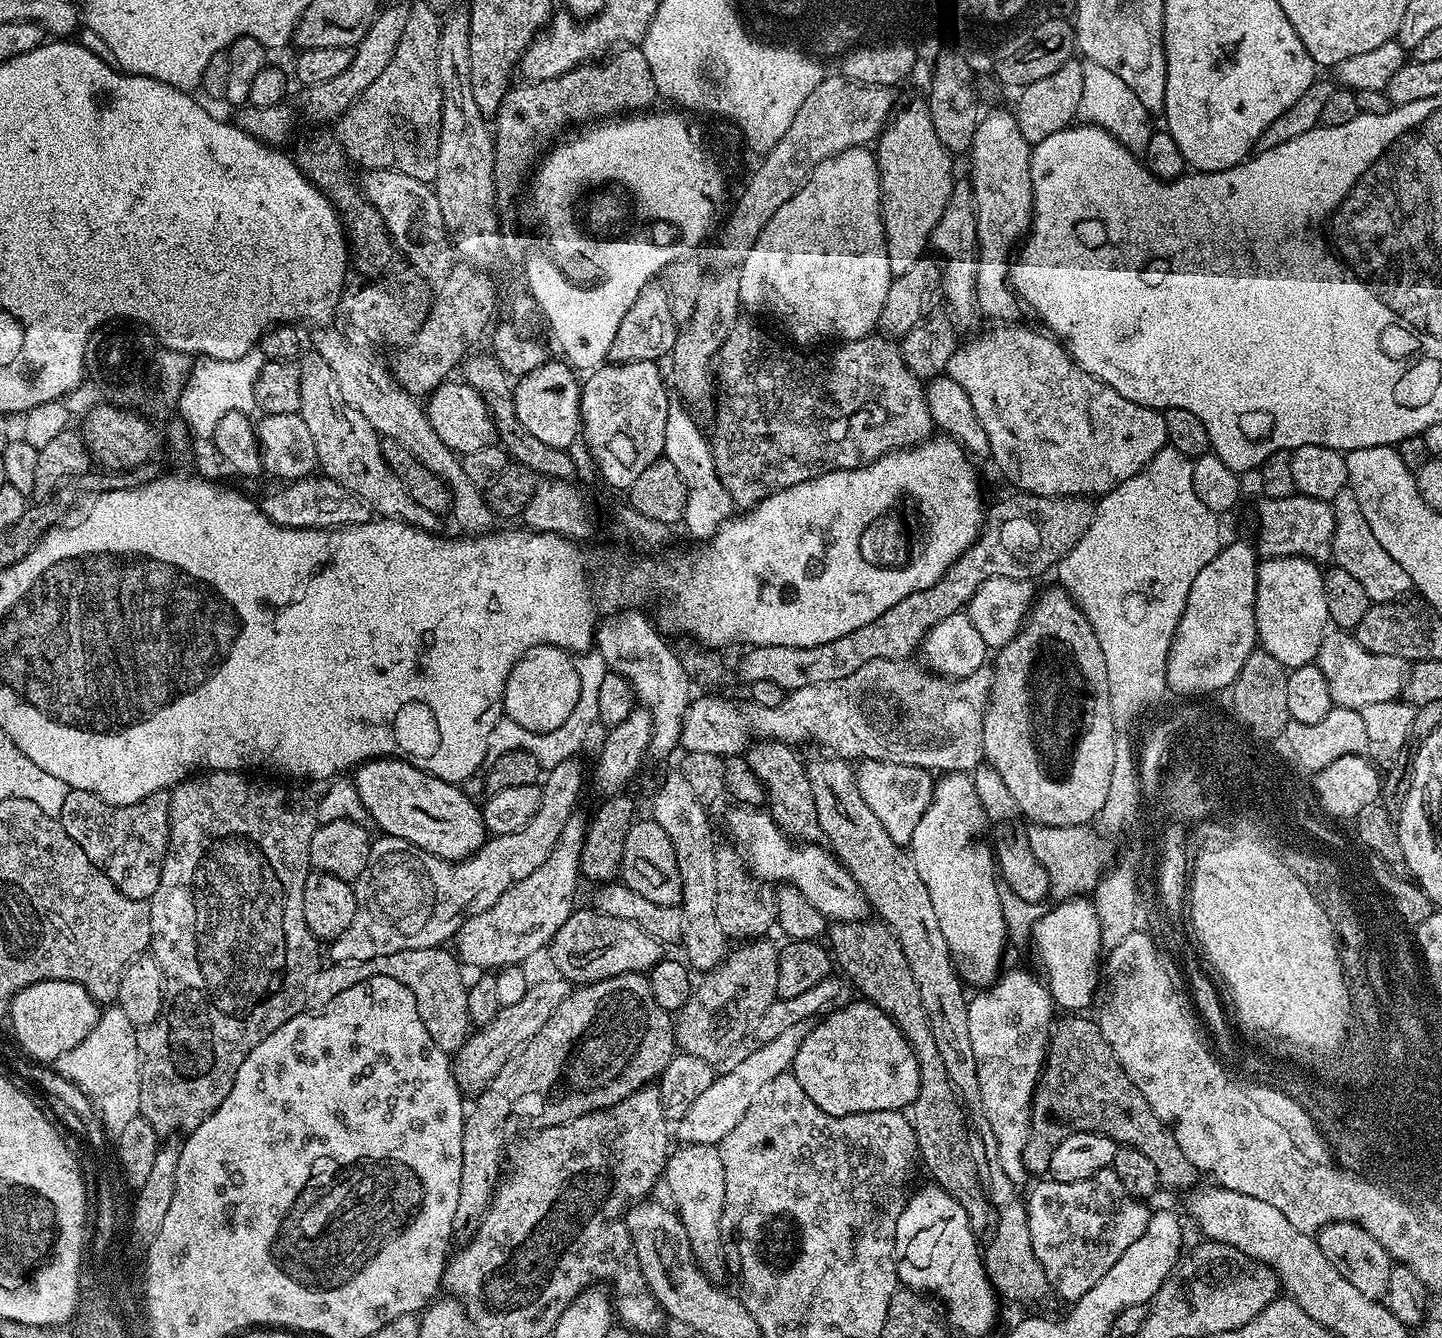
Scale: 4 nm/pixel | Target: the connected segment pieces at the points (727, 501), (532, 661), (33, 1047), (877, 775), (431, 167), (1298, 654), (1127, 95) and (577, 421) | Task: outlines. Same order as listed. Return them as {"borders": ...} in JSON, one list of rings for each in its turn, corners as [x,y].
{"borders":[[[[669,399],[663,457],[673,463],[687,488],[683,525],[687,526],[697,540],[708,540],[725,521],[732,518],[736,506],[731,494],[722,486],[721,479],[717,476],[711,443],[697,424],[697,419],[679,399]]],[[[543,644],[532,648],[510,670],[504,687],[503,715],[531,732],[549,732],[574,711],[580,697],[580,675],[575,659],[562,648]]],[[[69,980],[38,982],[23,988],[12,1000],[10,1032],[15,1043],[32,1055],[29,1057],[33,1061],[54,1062],[58,1054],[74,1050],[74,1046],[78,1046],[78,1042],[82,1042],[82,1038],[94,1030],[101,1011],[101,1005],[81,984]]],[[[864,760],[861,768],[855,769],[856,786],[866,806],[874,810],[874,818],[882,822],[882,830],[890,834],[894,843],[911,845],[914,826],[932,801],[934,776],[929,769],[905,764],[883,764],[881,760]]],[[[428,4],[411,5],[411,7],[408,8],[406,30],[402,30],[402,38],[394,50],[394,56],[390,58],[390,64],[386,66],[386,70],[382,70],[382,74],[378,74],[378,79],[376,79],[375,82],[370,82],[370,86],[366,86],[364,93],[335,121],[334,135],[336,141],[340,143],[342,150],[348,155],[349,161],[351,161],[353,165],[361,164],[361,169],[364,170],[369,168],[389,168],[395,172],[410,174],[410,178],[418,178],[425,182],[435,181],[436,175],[438,174],[438,142],[440,141],[440,115],[442,114],[442,94],[436,83],[436,40],[439,37],[440,29],[438,27],[438,16],[436,20],[435,10]]],[[[1287,556],[1286,558],[1264,558],[1258,564],[1258,590],[1256,591],[1256,634],[1261,649],[1268,651],[1281,663],[1284,669],[1291,670],[1298,666],[1306,666],[1313,663],[1326,633],[1329,631],[1330,621],[1328,618],[1328,607],[1326,606],[1326,590],[1324,589],[1324,572],[1321,565],[1315,560],[1307,560],[1305,556]]],[[[1088,62],[1084,64],[1082,74],[1082,102],[1078,113],[1079,119],[1091,122],[1096,127],[1106,130],[1122,146],[1126,146],[1133,154],[1143,153],[1146,142],[1150,142],[1150,134],[1154,131],[1151,124],[1150,113],[1138,97],[1122,78],[1118,78],[1112,70],[1106,70],[1106,66]]],[[[560,358],[549,359],[547,364],[538,366],[538,370],[530,370],[530,374],[519,377],[515,381],[512,397],[514,398],[514,410],[518,422],[522,425],[525,433],[534,438],[538,438],[538,442],[542,442],[551,448],[571,449],[571,444],[578,440],[582,432],[582,421],[580,418],[580,389],[582,380],[577,369],[571,364]]]]}

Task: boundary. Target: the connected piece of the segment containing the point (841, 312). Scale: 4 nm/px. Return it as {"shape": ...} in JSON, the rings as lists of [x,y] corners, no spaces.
{"shape":[[[867,147],[851,148],[845,152],[839,152],[823,160],[813,170],[790,202],[782,202],[778,206],[778,214],[758,234],[754,242],[752,252],[746,254],[746,258],[738,269],[740,274],[740,302],[745,309],[752,312],[765,312],[764,316],[771,318],[775,313],[782,314],[787,320],[789,328],[796,333],[796,336],[808,339],[810,336],[827,335],[834,332],[836,335],[845,335],[850,340],[862,340],[879,325],[882,306],[886,306],[886,294],[890,294],[890,286],[894,279],[890,270],[890,258],[886,254],[886,242],[884,241],[884,219],[880,213],[880,171],[876,165],[875,155]]]}

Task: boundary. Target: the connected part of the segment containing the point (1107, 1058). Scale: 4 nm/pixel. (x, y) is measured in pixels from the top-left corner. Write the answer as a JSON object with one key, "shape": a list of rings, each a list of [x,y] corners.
{"shape":[[[1064,1014],[1052,1025],[1052,1031],[1048,1038],[1048,1057],[1044,1059],[1044,1067],[1040,1069],[1040,1081],[1036,1083],[1036,1093],[1032,1095],[1032,1117],[1030,1118],[1030,1134],[1026,1138],[1026,1150],[1024,1151],[1024,1165],[1030,1174],[1047,1173],[1050,1166],[1050,1158],[1054,1150],[1060,1145],[1062,1132],[1059,1128],[1074,1132],[1101,1132],[1115,1140],[1117,1145],[1127,1146],[1134,1150],[1142,1150],[1146,1158],[1150,1158],[1154,1170],[1158,1170],[1158,1178],[1161,1185],[1167,1188],[1184,1188],[1191,1190],[1197,1187],[1198,1173],[1194,1162],[1182,1154],[1182,1146],[1172,1134],[1171,1128],[1163,1124],[1150,1110],[1150,1102],[1142,1098],[1142,1090],[1130,1082],[1126,1070],[1118,1062],[1114,1050],[1102,1038],[1100,1025],[1095,1019],[1087,1020],[1084,1014]]]}

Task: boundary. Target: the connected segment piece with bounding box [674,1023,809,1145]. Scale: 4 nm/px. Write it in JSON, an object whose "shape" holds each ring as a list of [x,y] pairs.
{"shape":[[[807,1023],[790,1026],[790,1030],[778,1034],[774,1042],[761,1044],[753,1052],[741,1055],[736,1068],[721,1071],[721,1076],[719,1073],[713,1078],[710,1086],[706,1086],[706,1090],[691,1104],[690,1110],[686,1110],[683,1118],[675,1121],[675,1139],[677,1136],[680,1144],[719,1145],[720,1141],[726,1138],[726,1134],[730,1134],[730,1130],[734,1130],[734,1126],[742,1122],[742,1114],[750,1110],[750,1102],[758,1098],[758,1090],[762,1090],[766,1082],[778,1078],[783,1072],[791,1069],[794,1054],[798,1052],[800,1041],[803,1040],[808,1029]]]}

